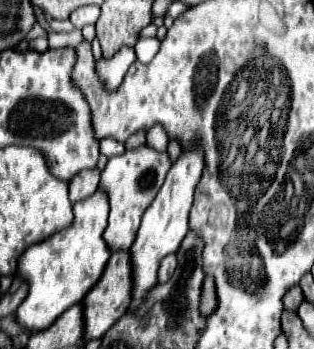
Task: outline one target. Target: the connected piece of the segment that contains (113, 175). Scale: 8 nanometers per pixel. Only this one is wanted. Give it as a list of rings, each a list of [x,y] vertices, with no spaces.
[[[139,147],[109,159],[105,171],[101,173],[101,183],[99,183],[99,189],[105,191],[111,205],[109,225],[103,233],[109,251],[127,251],[131,247],[131,241],[135,241],[135,233],[141,223],[141,215],[145,213],[147,205],[151,205],[157,191],[161,189],[169,167],[171,167],[169,155],[159,153],[151,147]]]

